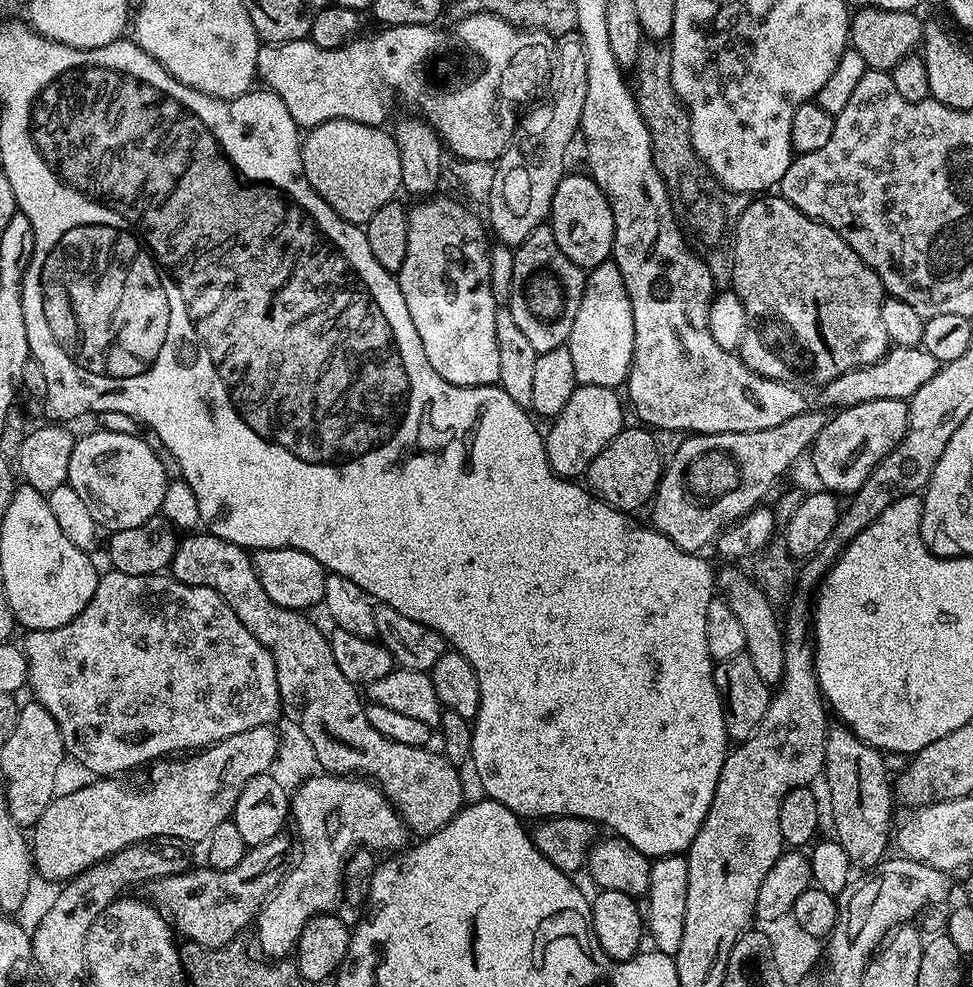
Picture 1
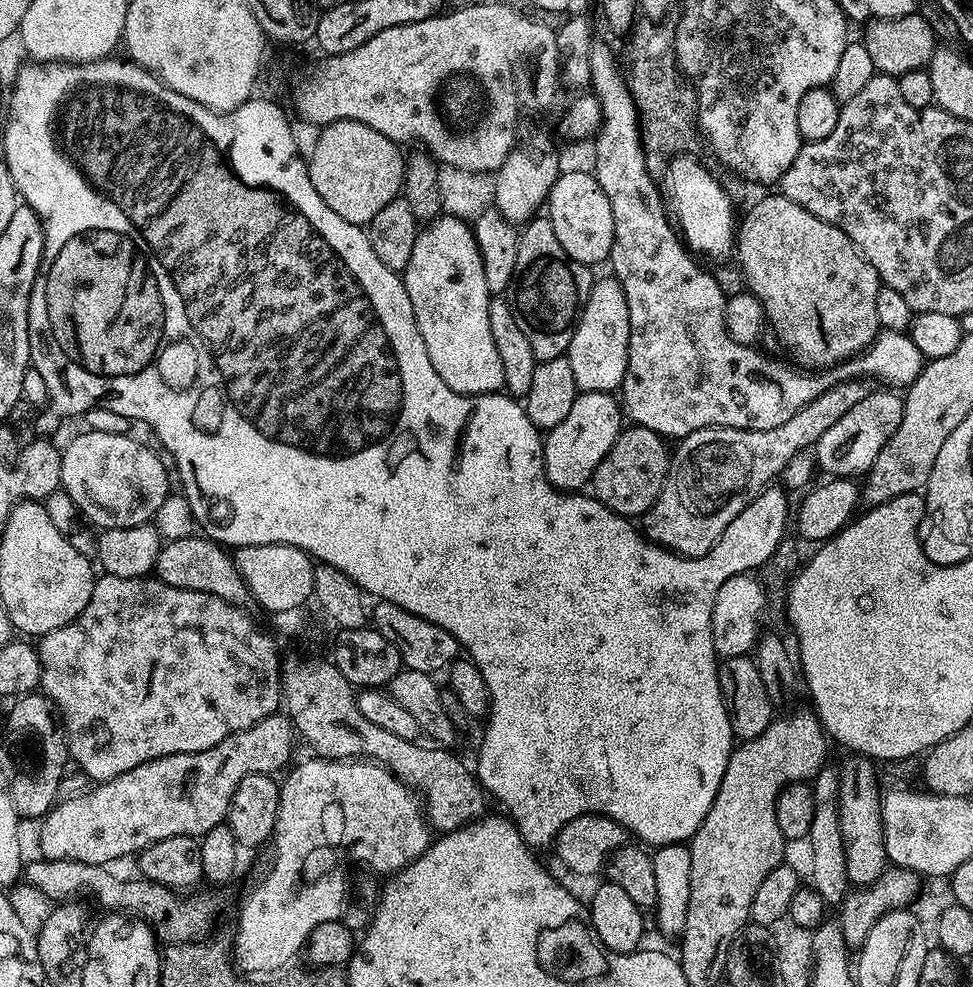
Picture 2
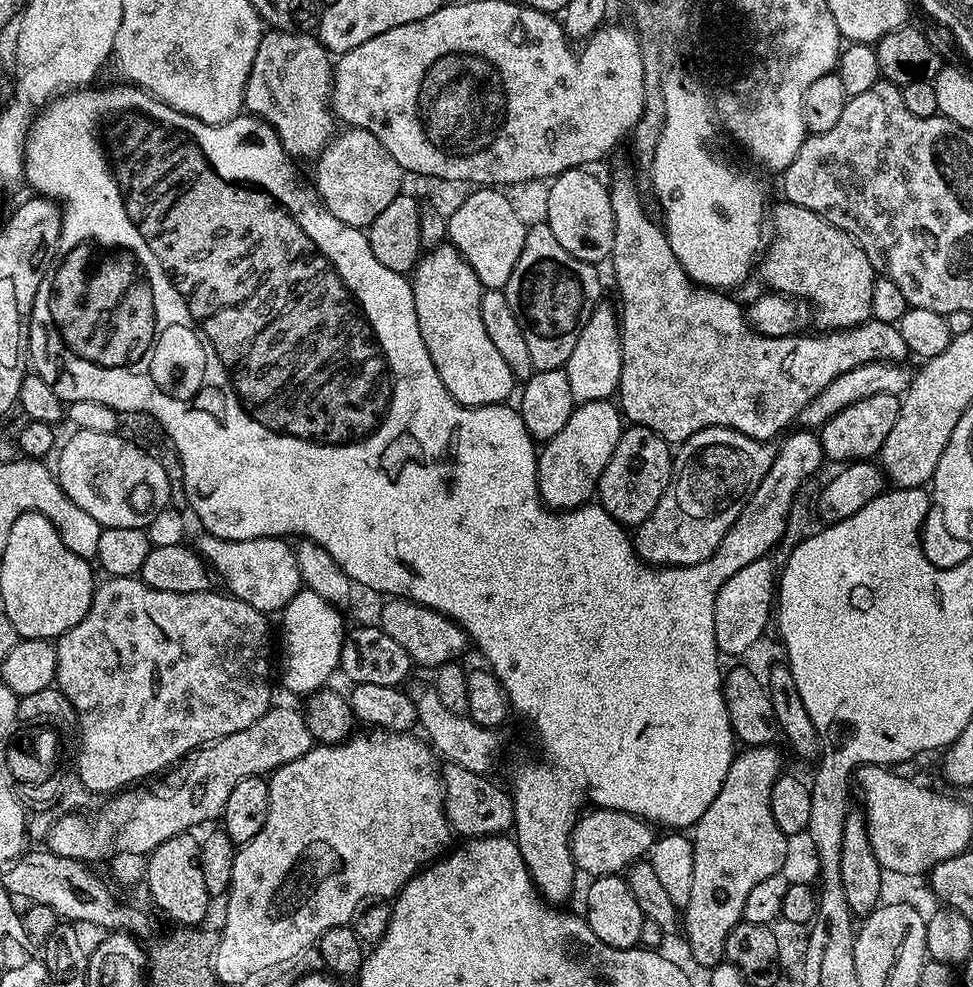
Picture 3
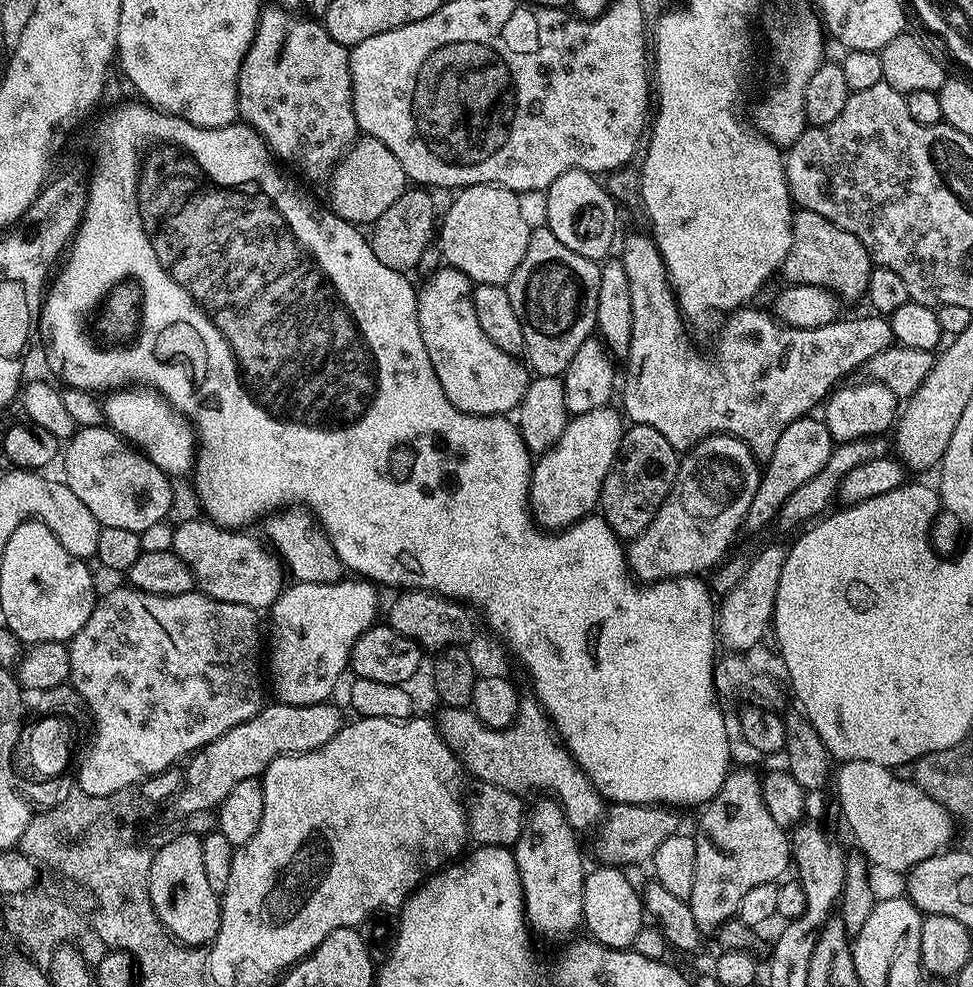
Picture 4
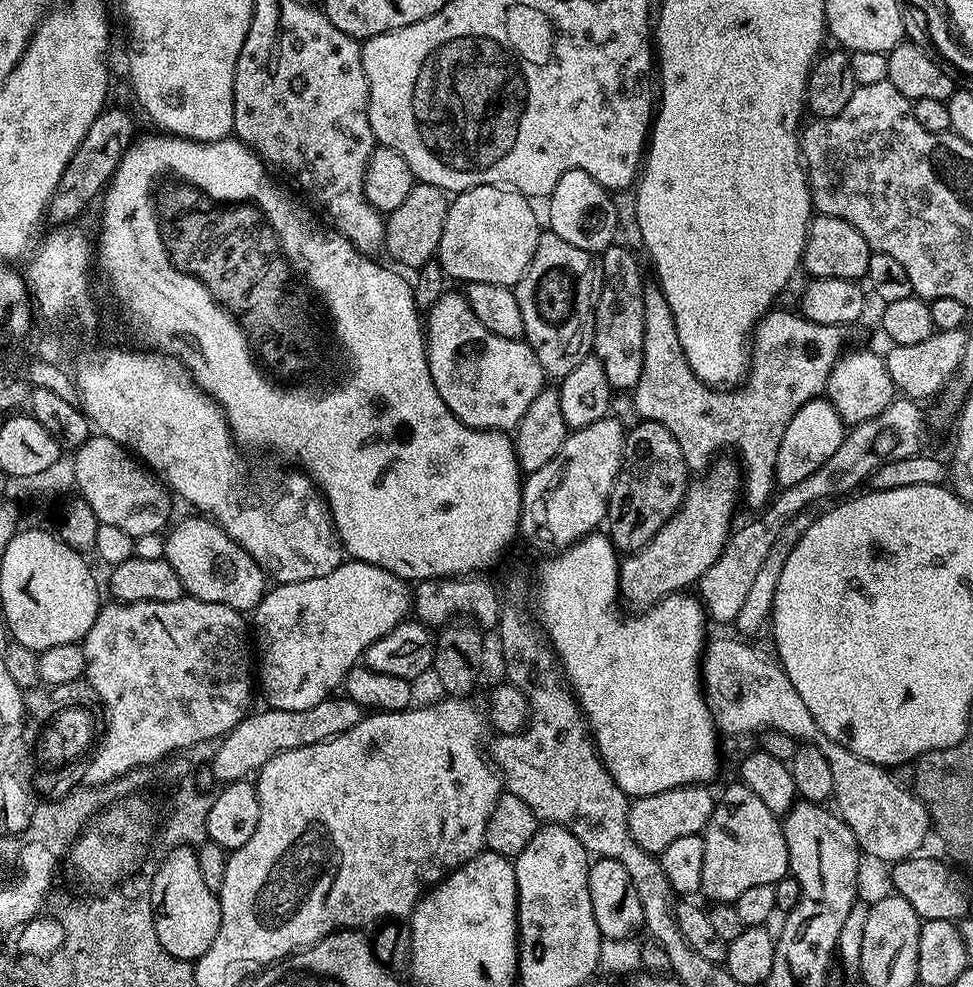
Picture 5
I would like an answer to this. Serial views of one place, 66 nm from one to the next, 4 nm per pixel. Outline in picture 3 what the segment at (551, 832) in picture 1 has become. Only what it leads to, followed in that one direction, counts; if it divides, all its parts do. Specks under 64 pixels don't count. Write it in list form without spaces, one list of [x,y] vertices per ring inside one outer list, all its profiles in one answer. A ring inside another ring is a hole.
[[[593,807],[588,811],[585,811],[572,825],[572,835],[568,837],[572,861],[576,863],[577,869],[583,875],[585,872],[588,878],[615,876],[623,873],[625,871],[623,868],[628,867],[635,860],[640,860],[637,864],[630,865],[628,872],[626,871],[630,894],[634,894],[634,902],[638,902],[638,910],[642,910],[645,919],[658,922],[666,934],[672,934],[675,928],[677,931],[682,924],[681,909],[676,908],[674,902],[670,902],[666,889],[654,874],[654,866],[645,859],[657,838],[653,825],[640,816],[626,814],[622,810]]]

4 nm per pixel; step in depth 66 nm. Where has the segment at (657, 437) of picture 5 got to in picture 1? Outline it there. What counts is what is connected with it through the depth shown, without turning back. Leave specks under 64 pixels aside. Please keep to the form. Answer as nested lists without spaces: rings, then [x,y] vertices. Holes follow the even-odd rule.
[[[625,426],[621,428],[614,439],[606,445],[590,462],[586,469],[586,487],[597,500],[606,502],[612,508],[618,509],[625,514],[632,514],[635,508],[640,508],[649,503],[655,497],[662,479],[662,460],[660,464],[660,448],[651,431],[644,426]]]

